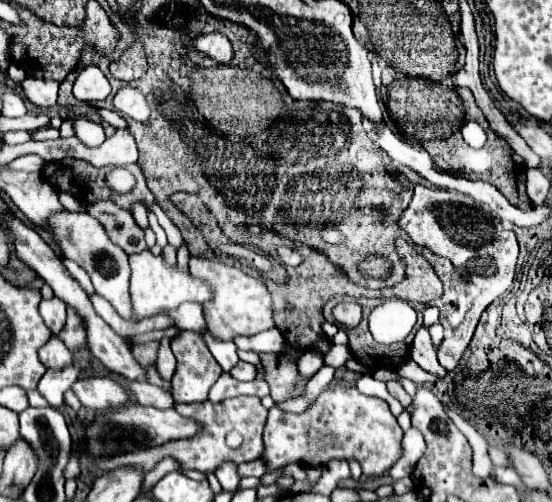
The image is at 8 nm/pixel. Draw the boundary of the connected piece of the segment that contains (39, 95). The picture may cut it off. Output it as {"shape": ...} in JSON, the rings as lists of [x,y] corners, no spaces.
{"shape":[[[28,78],[22,82],[22,92],[24,96],[40,106],[40,108],[50,108],[56,104],[58,98],[58,82],[54,80],[40,80],[40,78]]]}

